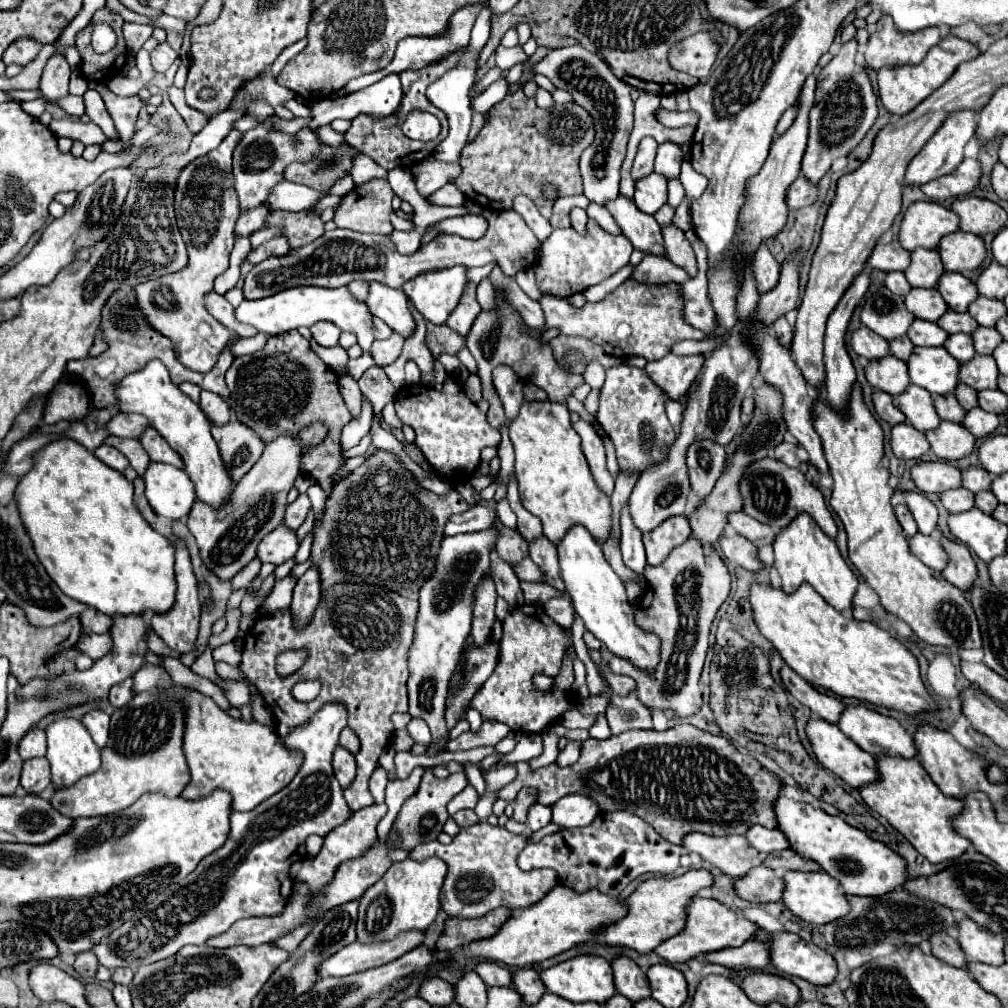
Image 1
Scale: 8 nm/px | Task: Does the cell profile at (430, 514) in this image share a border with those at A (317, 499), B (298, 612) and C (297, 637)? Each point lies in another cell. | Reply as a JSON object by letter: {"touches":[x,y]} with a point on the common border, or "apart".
{"A":{"touches":[324,511]},"B":{"touches":[319,575]},"C":{"touches":[393,590]}}

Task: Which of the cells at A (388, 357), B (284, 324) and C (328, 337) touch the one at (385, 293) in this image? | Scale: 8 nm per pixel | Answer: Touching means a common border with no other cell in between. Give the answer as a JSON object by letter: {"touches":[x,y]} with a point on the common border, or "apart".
{"A":{"touches":[399,334]},"B":{"touches":[368,309]},"C":"apart"}

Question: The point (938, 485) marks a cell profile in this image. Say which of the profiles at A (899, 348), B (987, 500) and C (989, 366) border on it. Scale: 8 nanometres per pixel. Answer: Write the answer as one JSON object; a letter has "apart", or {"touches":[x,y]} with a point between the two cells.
{"A":"apart","B":"apart","C":"apart"}

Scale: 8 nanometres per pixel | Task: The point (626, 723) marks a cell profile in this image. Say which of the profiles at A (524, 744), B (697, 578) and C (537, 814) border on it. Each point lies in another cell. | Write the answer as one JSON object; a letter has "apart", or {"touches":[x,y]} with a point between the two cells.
{"A":"apart","B":{"touches":[642,702]},"C":"apart"}

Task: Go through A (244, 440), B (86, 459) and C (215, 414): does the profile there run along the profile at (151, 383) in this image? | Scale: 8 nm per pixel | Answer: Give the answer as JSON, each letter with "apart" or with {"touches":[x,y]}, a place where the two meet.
{"A":{"touches":[221,455]},"B":"apart","C":{"touches":[204,412]}}

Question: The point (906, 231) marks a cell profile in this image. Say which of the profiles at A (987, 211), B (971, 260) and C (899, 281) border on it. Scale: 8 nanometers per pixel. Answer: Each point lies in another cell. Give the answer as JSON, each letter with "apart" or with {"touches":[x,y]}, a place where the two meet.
{"A":{"touches":[957,215]},"B":{"touches":[944,235]},"C":"apart"}

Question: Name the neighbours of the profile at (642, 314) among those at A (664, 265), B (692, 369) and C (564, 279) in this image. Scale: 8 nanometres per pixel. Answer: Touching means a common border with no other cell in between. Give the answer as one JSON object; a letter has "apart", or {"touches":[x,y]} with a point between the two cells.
{"A":{"touches":[652,283]},"B":{"touches":[659,358]},"C":{"touches":[555,296]}}

